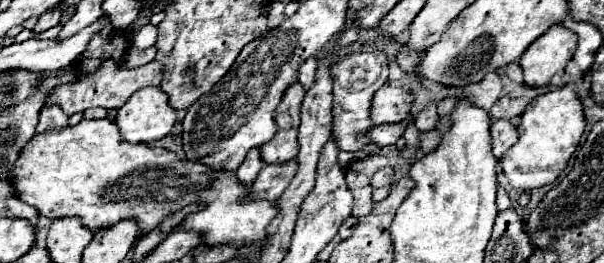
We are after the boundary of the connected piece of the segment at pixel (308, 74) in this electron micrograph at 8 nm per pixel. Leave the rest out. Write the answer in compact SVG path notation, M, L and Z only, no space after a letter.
M311 57L311 59L307 59L307 61L303 61L303 63L299 65L299 69L297 69L297 79L299 79L299 83L305 87L305 91L311 89L313 81L315 81L315 71L317 71L317 59L315 59L315 57Z

